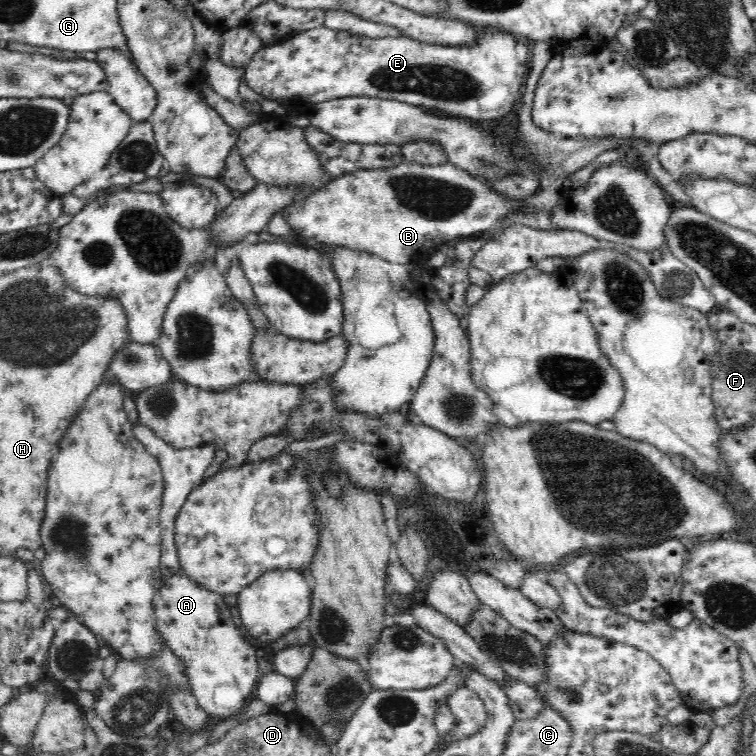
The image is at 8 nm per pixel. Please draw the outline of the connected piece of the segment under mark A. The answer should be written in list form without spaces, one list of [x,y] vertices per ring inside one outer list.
[[[184,571],[163,577],[160,588],[153,598],[154,618],[161,640],[178,659],[184,663],[189,688],[198,705],[208,715],[221,720],[237,716],[251,702],[258,683],[258,660],[255,646],[250,638],[238,631],[238,625],[231,615],[231,608],[224,602],[224,595],[209,591],[198,582],[190,579]]]

